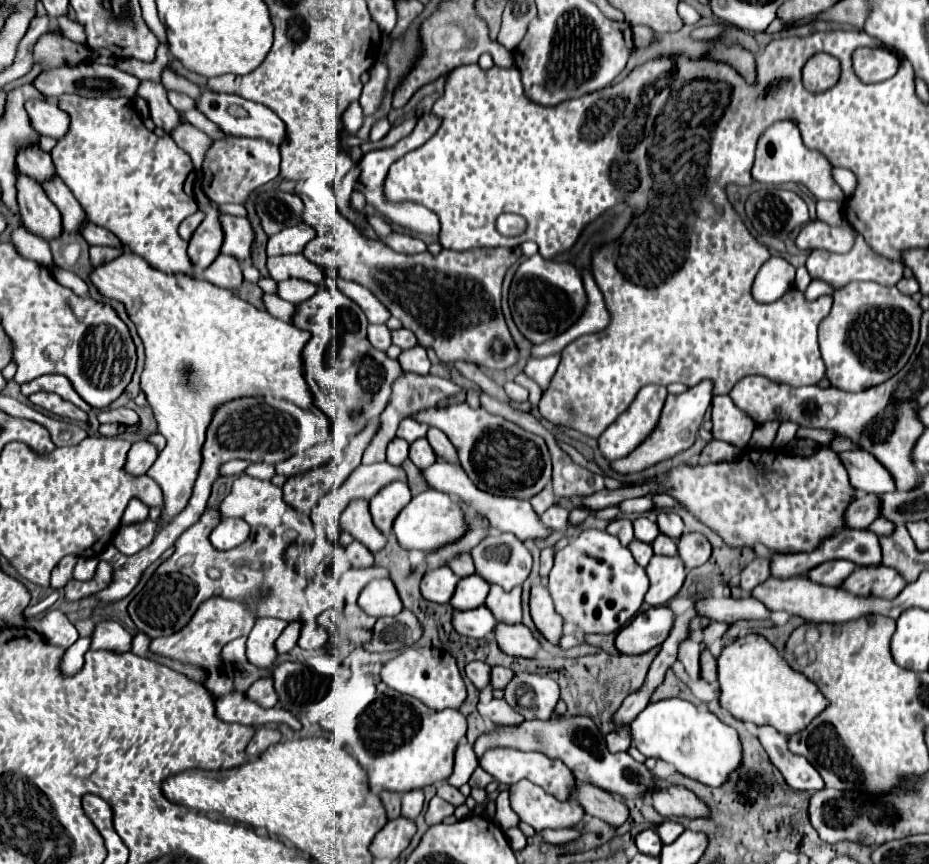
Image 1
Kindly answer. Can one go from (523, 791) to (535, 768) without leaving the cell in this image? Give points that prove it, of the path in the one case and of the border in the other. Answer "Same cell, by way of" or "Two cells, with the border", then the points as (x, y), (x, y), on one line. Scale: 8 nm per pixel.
Two cells, with the border (507, 788), (521, 781), (530, 781), (532, 784), (543, 788), (546, 794), (560, 802), (573, 800)

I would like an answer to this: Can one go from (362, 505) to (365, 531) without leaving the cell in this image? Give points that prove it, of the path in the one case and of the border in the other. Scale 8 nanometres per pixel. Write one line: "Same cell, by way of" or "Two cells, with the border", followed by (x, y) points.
Same cell, by way of (359, 520)

